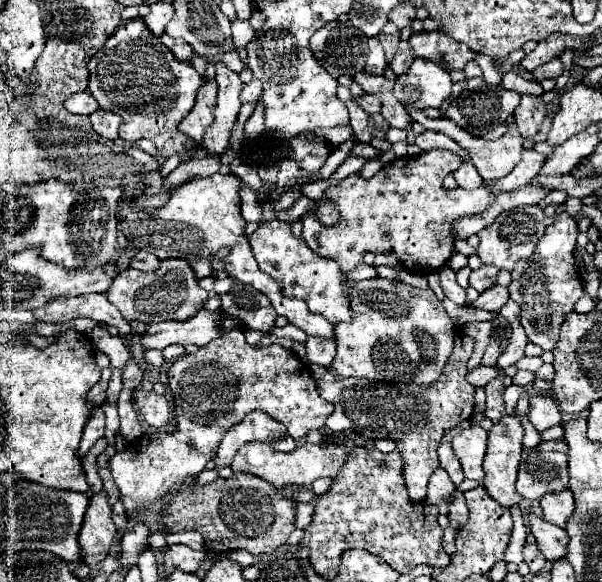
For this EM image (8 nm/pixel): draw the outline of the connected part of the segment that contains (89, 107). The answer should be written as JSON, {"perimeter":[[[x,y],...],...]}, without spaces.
{"perimeter":[[[82,91],[82,93],[76,93],[66,99],[66,109],[72,113],[78,113],[78,115],[90,115],[98,109],[98,103],[94,101],[94,97],[88,91]]]}

